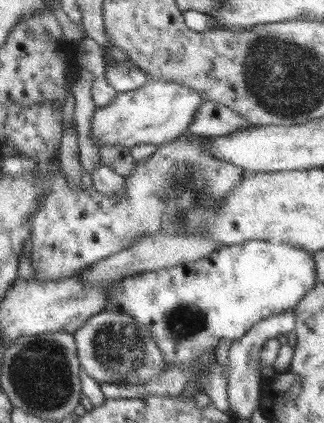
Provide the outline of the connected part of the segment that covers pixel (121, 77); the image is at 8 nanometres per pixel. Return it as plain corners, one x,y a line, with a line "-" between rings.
112,61
106,65
107,83
118,92
128,92
139,89
147,83
147,74
129,61

